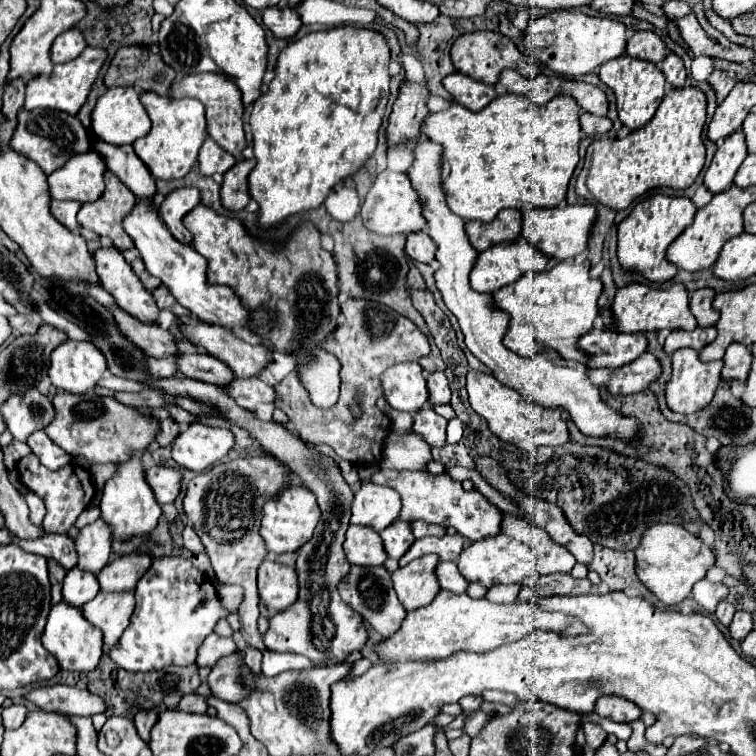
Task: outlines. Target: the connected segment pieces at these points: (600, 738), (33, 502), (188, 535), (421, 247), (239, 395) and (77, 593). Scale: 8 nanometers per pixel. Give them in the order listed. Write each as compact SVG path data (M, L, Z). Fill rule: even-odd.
M586 721L584 723L584 733L586 733L586 743L592 747L592 749L598 749L604 741L606 741L606 731L600 727L600 725L596 725L596 723L592 723L592 721Z
M28 491L26 503L28 503L28 507L30 507L30 519L40 525L42 519L44 519L44 515L46 515L46 507L44 507L42 499L38 499L38 495L34 495L34 493Z
M192 527L184 529L184 547L194 553L204 553L204 545Z
M418 231L418 233L410 233L406 237L406 255L414 261L420 263L432 263L434 261L434 241L430 239L430 235L426 235L426 231Z
M236 377L228 385L224 385L224 391L242 407L248 411L254 411L258 403L274 403L276 391L262 383L258 377Z
M74 567L64 577L64 591L62 591L64 601L74 607L82 607L90 599L94 599L98 595L98 591L100 591L98 579L90 571L82 571L82 569Z

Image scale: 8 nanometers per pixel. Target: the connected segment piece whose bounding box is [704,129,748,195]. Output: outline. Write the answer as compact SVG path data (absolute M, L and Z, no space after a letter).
M740 129L734 135L730 135L730 139L718 143L718 151L708 171L704 173L704 185L708 187L708 191L712 191L714 195L726 191L732 185L732 179L746 155L746 139Z

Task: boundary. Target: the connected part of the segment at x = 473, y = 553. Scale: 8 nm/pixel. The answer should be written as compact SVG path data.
M504 533L496 535L494 539L484 539L484 541L472 543L470 547L466 547L460 553L460 559L458 559L458 571L462 573L462 577L470 583L480 583L486 589L490 589L492 585L518 583L524 577L532 575L534 565L536 565L536 559L532 557L532 551L524 543L518 543L516 539L512 539Z

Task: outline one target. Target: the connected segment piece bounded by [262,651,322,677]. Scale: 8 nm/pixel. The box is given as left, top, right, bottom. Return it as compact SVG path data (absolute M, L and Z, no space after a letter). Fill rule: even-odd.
M264 651L262 659L262 673L266 677L274 677L278 673L290 671L290 669L305 669L308 667L322 667L322 663L315 664L306 657L294 655L294 653L274 653L274 651Z

